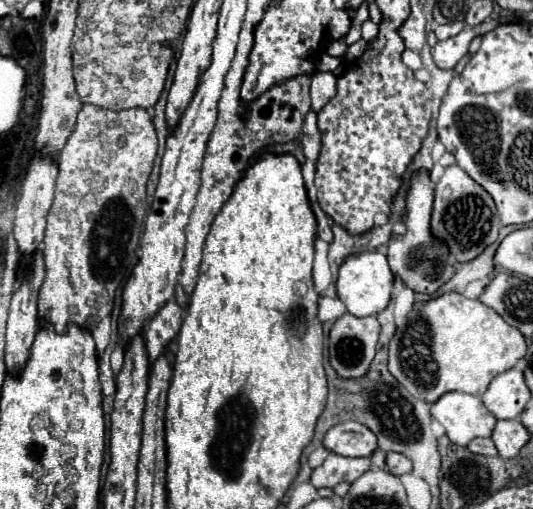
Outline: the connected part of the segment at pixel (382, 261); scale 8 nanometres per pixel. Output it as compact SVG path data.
M366 251L360 255L350 255L342 263L336 281L336 291L338 291L338 299L348 307L352 315L368 317L368 315L378 315L388 307L392 299L392 283L394 283L394 275L390 271L386 255L382 255L380 251Z

